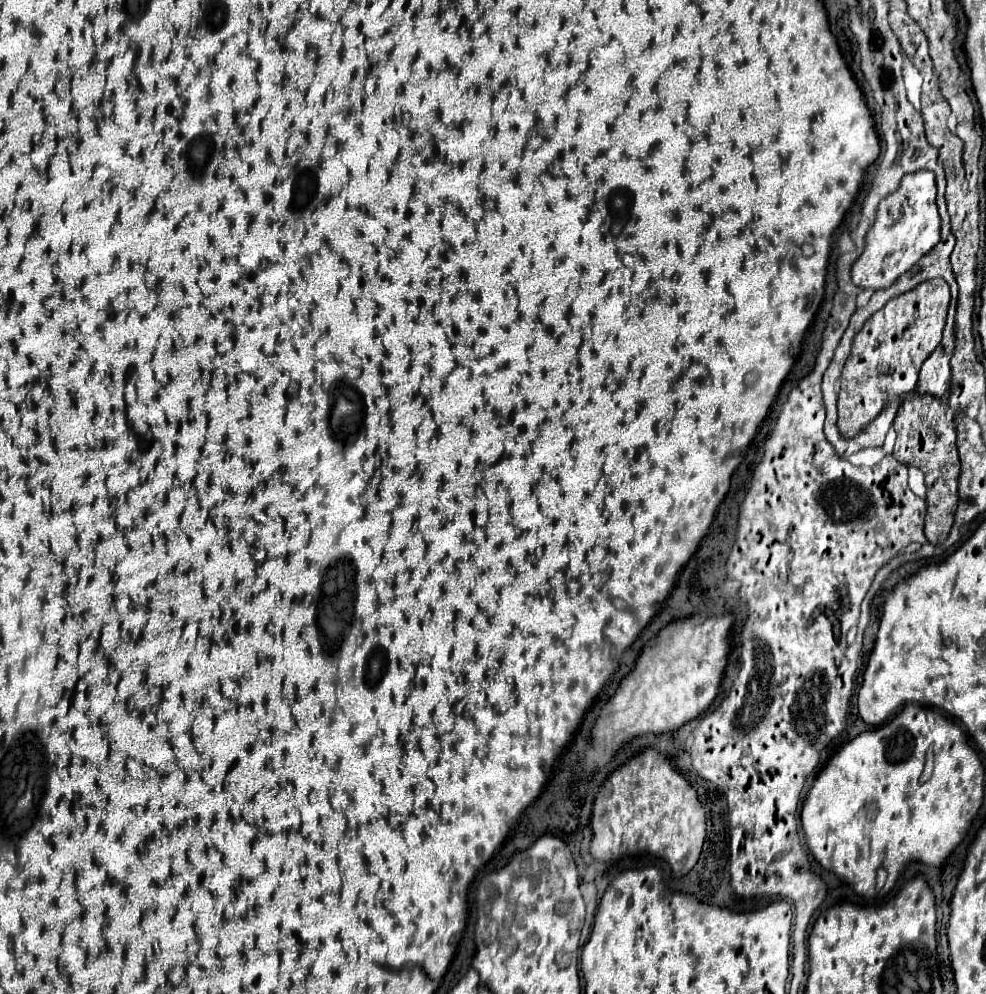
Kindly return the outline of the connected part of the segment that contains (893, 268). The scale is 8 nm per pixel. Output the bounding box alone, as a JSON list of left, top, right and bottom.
[852,170,940,290]

